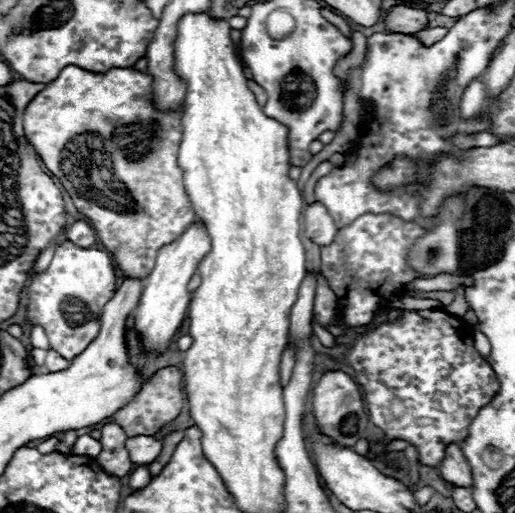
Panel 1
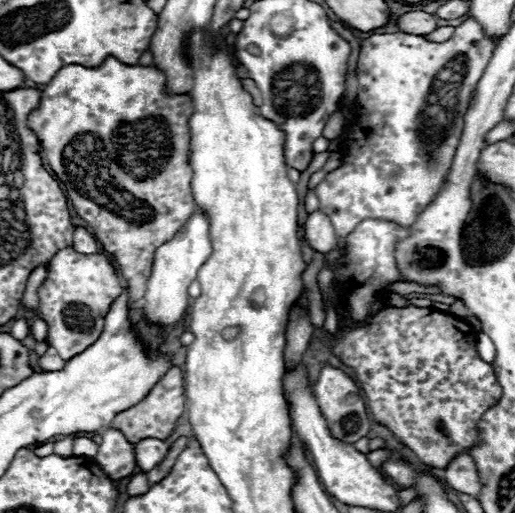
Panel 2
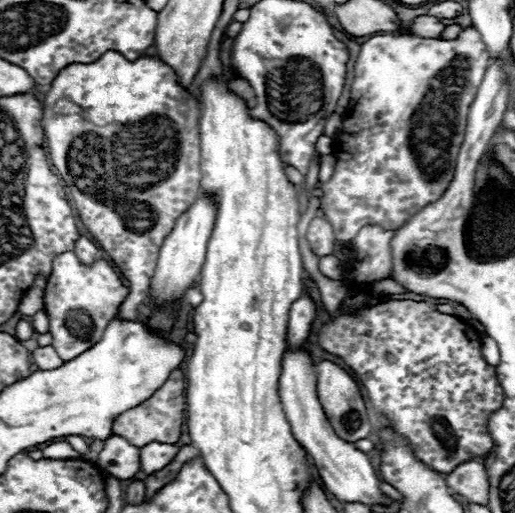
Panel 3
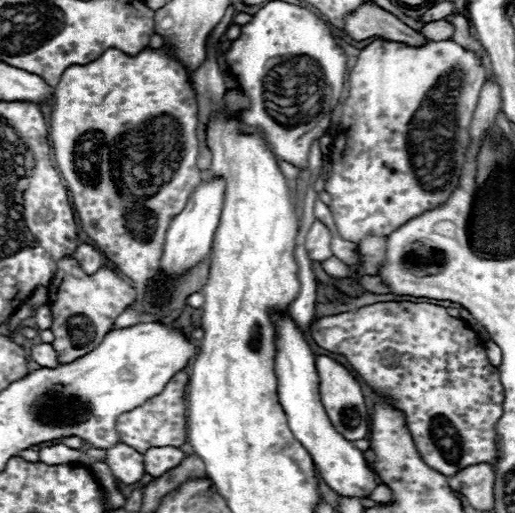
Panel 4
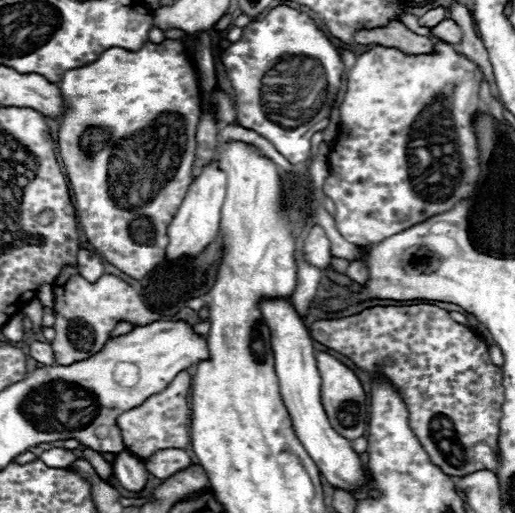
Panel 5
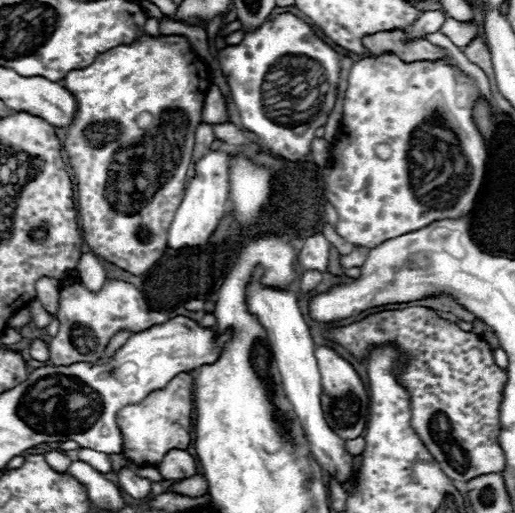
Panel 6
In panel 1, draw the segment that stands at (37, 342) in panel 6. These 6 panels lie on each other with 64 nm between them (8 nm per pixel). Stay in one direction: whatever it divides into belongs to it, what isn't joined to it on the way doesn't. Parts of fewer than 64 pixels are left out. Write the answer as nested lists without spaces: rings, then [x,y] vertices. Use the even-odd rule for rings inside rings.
[[[48,350],[48,356],[46,356],[46,360],[44,360],[44,366],[48,368],[48,372],[58,372],[58,370],[62,370],[62,368],[68,368],[68,360],[64,360],[58,352],[54,352],[54,350]]]

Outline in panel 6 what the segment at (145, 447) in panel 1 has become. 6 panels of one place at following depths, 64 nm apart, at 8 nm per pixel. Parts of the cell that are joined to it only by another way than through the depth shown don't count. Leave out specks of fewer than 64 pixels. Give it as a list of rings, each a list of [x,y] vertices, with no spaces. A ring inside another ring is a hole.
[[[178,448],[170,450],[156,468],[166,480],[182,480],[182,478],[190,478],[198,472],[194,456],[188,454],[186,450],[178,450]]]

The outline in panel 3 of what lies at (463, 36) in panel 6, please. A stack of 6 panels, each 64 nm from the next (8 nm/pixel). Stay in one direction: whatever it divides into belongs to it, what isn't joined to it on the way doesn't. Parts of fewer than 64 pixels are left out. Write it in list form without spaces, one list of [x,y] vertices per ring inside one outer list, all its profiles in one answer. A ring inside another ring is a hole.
[[[420,16],[412,22],[412,32],[422,38],[440,38],[444,28],[446,26],[438,18],[432,18],[432,16]]]

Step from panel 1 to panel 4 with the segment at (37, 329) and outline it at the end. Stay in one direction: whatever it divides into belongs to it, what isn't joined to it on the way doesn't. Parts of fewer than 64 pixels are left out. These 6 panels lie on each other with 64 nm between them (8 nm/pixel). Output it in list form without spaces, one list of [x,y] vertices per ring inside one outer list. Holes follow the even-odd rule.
[[[44,304],[44,306],[40,306],[38,308],[38,312],[36,312],[36,326],[40,328],[40,330],[46,330],[46,328],[50,328],[52,326],[52,312],[50,312],[50,306],[48,304]]]

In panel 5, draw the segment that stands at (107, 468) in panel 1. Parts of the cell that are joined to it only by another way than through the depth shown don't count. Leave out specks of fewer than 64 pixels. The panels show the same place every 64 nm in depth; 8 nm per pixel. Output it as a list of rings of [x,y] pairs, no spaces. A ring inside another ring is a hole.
[[[126,450],[116,454],[116,462],[114,462],[112,470],[114,470],[114,476],[120,482],[120,486],[124,486],[130,492],[140,492],[146,486],[148,472],[146,472],[144,460],[130,456],[130,452],[126,452]]]

